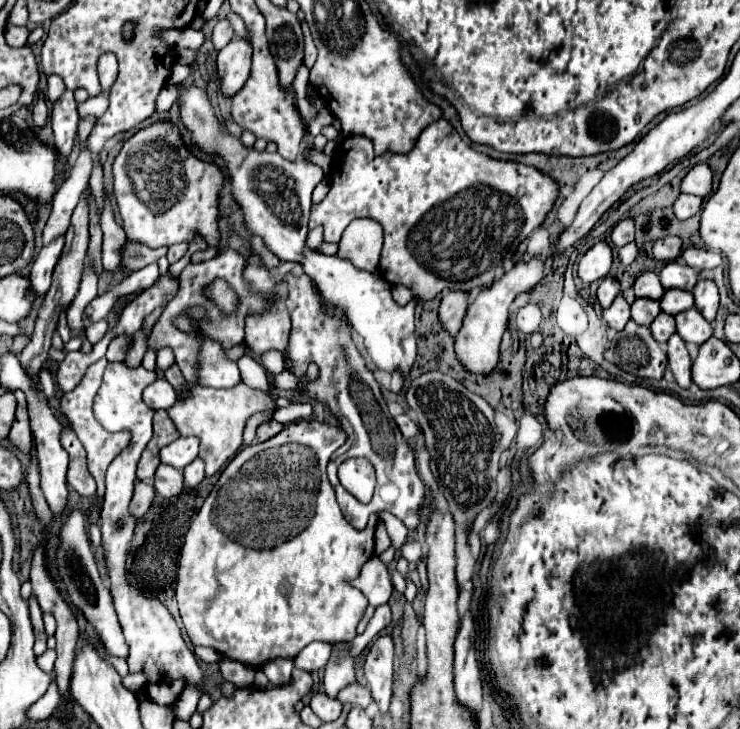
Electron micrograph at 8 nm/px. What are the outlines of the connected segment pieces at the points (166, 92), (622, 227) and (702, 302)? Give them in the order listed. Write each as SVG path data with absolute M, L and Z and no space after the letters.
M165 84L163 92L159 92L157 96L157 112L169 112L169 108L173 106L173 102L177 100L177 86L175 84Z
M623 218L611 232L611 240L617 248L633 242L633 234L635 234L635 224L631 218Z
M699 280L693 288L693 296L695 296L695 308L703 314L707 322L713 322L719 308L717 286L711 280Z

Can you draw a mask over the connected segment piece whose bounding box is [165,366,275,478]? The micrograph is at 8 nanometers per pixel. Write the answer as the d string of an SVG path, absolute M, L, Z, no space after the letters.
M171 366L165 370L167 382L177 390L187 390L191 398L177 398L177 404L173 404L167 412L177 426L177 432L181 436L197 436L199 438L199 458L205 462L205 476L211 478L215 472L219 472L241 448L243 444L243 430L249 416L255 412L261 412L265 408L273 408L275 402L261 390L249 388L247 384L237 384L235 388L205 388L199 384L187 384L181 370Z

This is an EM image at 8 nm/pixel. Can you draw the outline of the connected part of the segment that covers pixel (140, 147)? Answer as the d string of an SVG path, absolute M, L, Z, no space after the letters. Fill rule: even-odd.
M151 124L131 136L113 164L115 174L115 198L123 222L127 240L149 244L151 248L171 246L175 242L191 242L193 232L201 232L207 238L209 246L219 246L219 190L223 188L225 176L215 164L197 160L183 144L181 134L171 124Z

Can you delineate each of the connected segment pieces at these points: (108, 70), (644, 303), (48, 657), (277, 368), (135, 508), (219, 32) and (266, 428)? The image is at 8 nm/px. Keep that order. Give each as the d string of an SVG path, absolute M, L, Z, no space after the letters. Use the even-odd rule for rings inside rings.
M111 52L99 58L97 72L99 72L99 82L101 82L101 94L107 94L109 88L113 86L113 80L117 78L117 60Z
M637 298L631 304L631 320L641 326L649 326L659 312L661 312L661 308L659 308L659 302L655 302L655 300Z
M47 650L47 652L43 652L39 658L37 658L37 664L41 666L41 670L45 670L45 672L53 672L53 664L55 664L55 650Z
M276 350L265 352L265 354L261 356L261 364L263 364L263 368L265 368L271 376L284 371L283 355Z
M137 482L135 484L135 494L133 494L133 500L131 500L131 514L135 518L141 518L149 508L151 508L151 502L155 498L155 490L153 486L147 486L143 482Z
M225 18L217 22L217 26L215 26L215 30L213 30L211 40L213 40L213 48L215 48L215 50L225 48L225 46L233 40L233 28L231 28L231 24L229 24Z
M277 420L263 422L263 424L257 428L257 442L265 442L265 440L269 440L271 436L279 434L279 430L281 430L281 428L283 428L283 424L281 424L281 422L277 422Z

